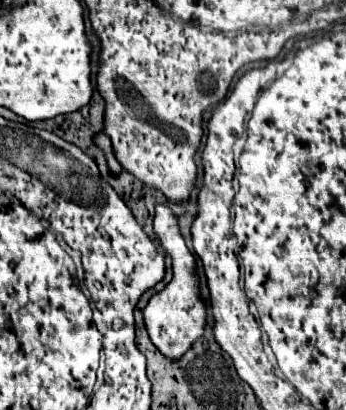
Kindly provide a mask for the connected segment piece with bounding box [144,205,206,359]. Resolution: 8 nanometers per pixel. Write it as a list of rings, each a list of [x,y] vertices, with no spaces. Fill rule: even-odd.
[[[164,205],[156,207],[156,217],[154,217],[154,233],[160,239],[160,245],[172,259],[172,281],[158,293],[152,295],[144,309],[144,323],[150,333],[152,343],[172,359],[182,357],[196,339],[204,335],[206,329],[206,301],[200,297],[200,277],[196,269],[194,255],[188,251],[180,231],[178,231],[178,221],[176,215],[166,209]]]

